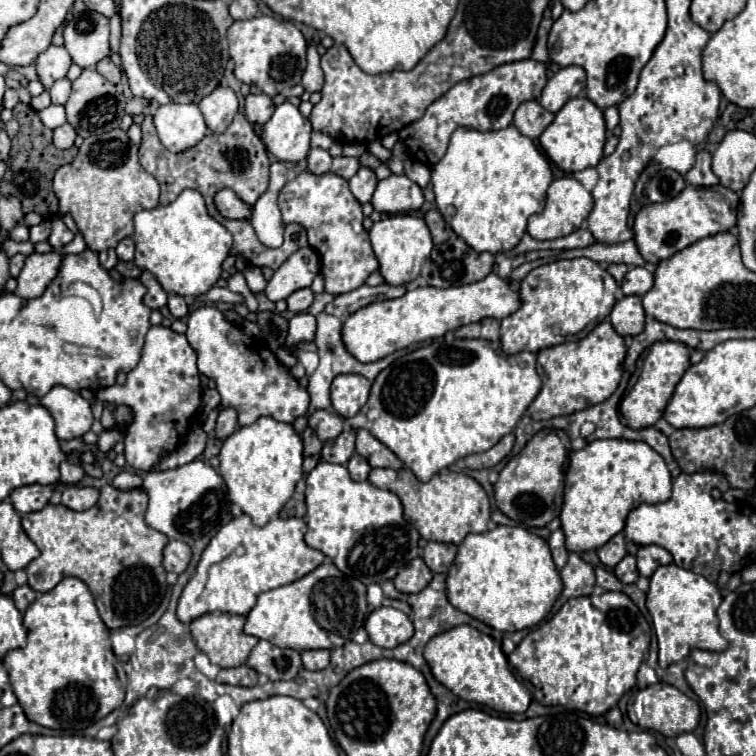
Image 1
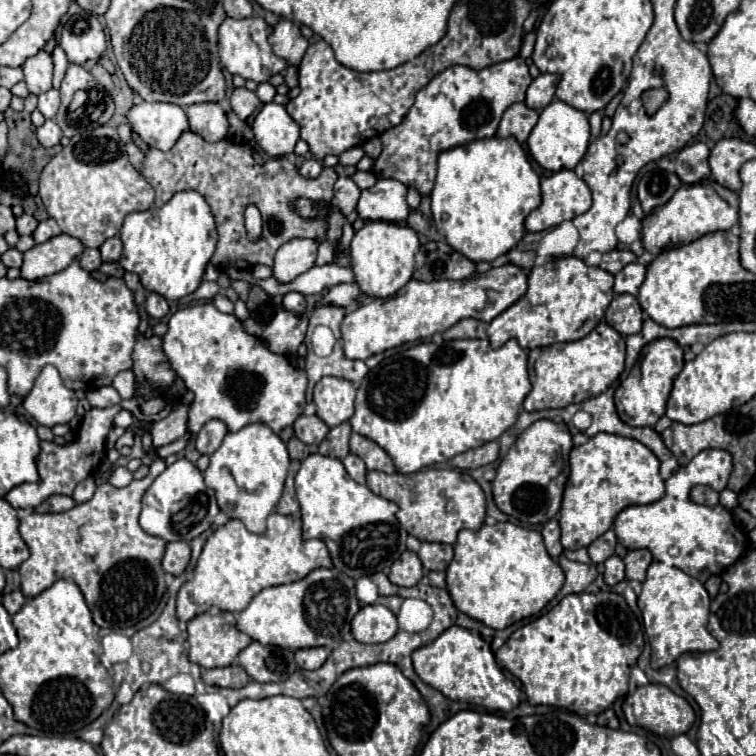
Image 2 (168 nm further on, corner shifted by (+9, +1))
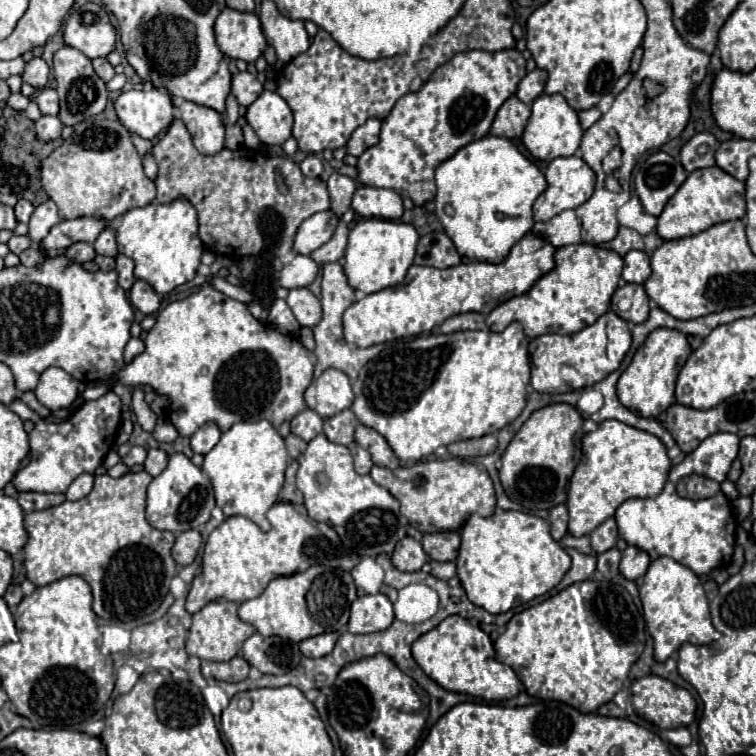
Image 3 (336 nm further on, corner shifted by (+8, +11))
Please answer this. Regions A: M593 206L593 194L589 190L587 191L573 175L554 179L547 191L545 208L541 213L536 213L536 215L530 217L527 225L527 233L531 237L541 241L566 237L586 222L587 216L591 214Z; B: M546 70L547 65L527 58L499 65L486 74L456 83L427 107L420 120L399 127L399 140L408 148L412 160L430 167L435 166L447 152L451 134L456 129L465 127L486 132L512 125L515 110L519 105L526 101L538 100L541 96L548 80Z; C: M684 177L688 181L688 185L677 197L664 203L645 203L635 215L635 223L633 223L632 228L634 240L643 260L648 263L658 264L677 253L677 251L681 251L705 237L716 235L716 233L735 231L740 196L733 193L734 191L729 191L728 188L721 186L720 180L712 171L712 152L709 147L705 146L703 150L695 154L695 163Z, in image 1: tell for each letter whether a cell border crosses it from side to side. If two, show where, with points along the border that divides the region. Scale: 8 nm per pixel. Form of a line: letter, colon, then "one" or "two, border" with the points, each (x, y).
A: one
B: one
C: two, border (688, 184), (696, 186), (719, 184)

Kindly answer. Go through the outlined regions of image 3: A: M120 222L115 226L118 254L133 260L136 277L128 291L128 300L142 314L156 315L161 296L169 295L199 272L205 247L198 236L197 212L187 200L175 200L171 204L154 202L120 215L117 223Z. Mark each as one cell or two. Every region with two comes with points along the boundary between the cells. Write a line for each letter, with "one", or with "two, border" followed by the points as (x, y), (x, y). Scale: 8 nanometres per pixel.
A: two, border (136, 279), (143, 279), (160, 296)

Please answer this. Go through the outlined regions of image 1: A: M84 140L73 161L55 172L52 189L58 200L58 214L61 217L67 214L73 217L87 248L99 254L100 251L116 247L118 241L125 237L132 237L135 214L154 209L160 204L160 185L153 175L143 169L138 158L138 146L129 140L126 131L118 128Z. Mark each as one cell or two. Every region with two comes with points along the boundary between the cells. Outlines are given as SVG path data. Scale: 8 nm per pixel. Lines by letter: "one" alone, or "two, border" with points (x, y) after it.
A: one

